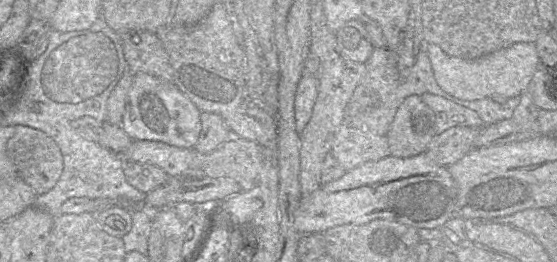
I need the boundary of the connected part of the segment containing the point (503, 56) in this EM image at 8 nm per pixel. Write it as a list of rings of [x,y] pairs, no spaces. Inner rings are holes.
[[[427,43],[424,47],[434,78],[446,93],[462,100],[492,98],[503,103],[508,98],[520,96],[541,64],[534,43],[515,43],[476,59],[463,59],[446,54],[440,46]]]

